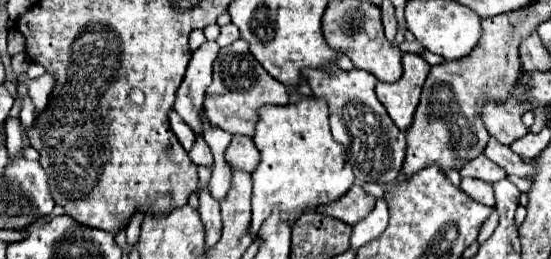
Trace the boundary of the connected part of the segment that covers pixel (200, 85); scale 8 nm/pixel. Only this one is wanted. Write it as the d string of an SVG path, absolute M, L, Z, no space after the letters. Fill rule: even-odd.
M206 41L192 53L184 81L176 95L174 109L196 133L202 131L198 113L202 111L204 91L212 83L212 63L214 63L218 51L220 51L220 47L216 41Z

